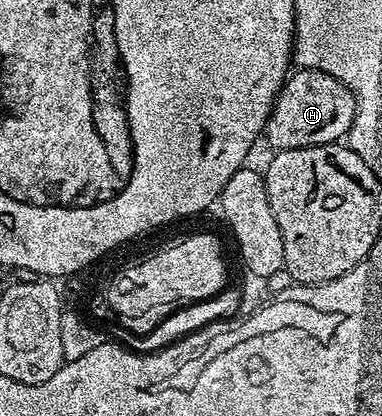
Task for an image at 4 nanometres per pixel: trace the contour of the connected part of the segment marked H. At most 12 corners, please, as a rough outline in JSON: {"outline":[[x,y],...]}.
{"outline":[[297,68],[265,123],[279,152],[348,137],[355,98]]}

